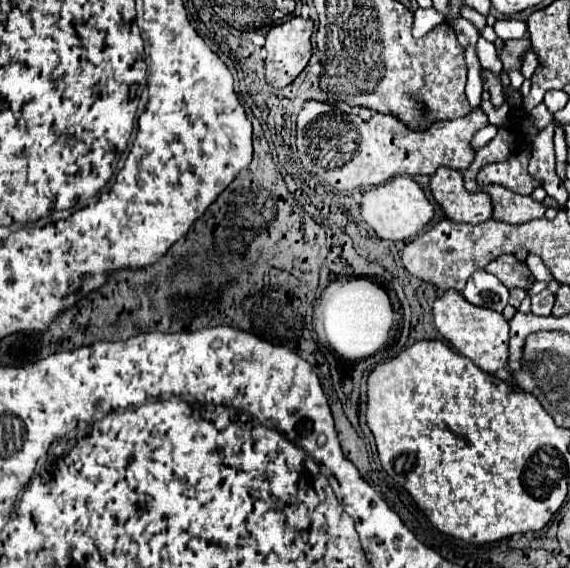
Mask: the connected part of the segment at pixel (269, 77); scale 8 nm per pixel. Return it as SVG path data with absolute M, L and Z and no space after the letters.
M292 17L268 31L266 45L264 45L266 47L266 81L274 89L282 89L288 83L292 83L302 73L302 69L308 65L310 53L312 53L312 45L310 45L312 27L314 23L310 19Z

